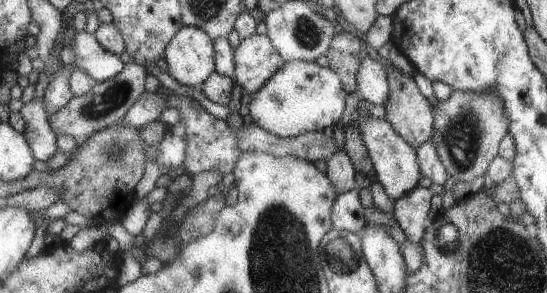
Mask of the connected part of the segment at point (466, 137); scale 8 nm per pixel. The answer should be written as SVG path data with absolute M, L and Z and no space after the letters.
M483 89L478 91L451 90L445 99L436 99L430 105L433 109L434 132L431 138L436 143L439 160L443 163L448 172L448 178L454 182L469 182L475 177L485 175L489 163L498 154L499 141L509 133L509 119L506 115L503 101L500 94L493 89Z

